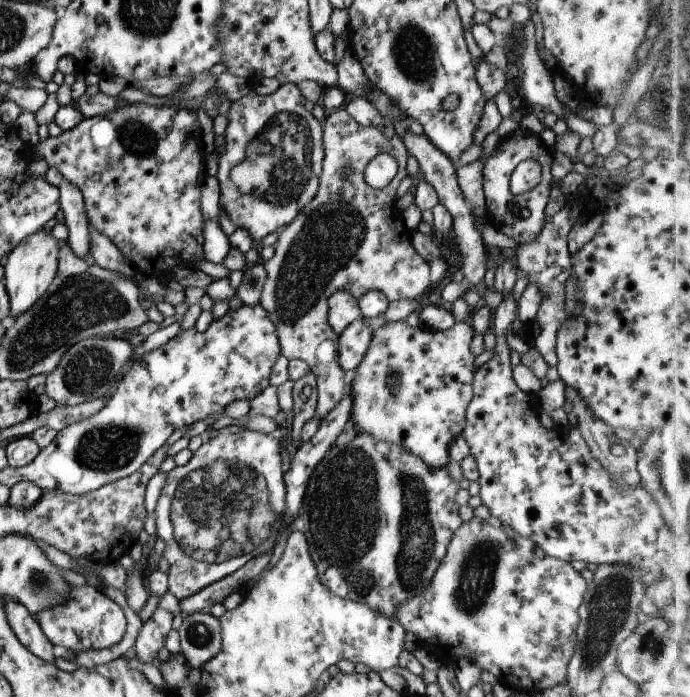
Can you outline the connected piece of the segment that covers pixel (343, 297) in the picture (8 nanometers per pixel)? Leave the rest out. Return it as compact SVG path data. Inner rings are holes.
M337 290L327 298L326 314L330 328L337 335L361 318L357 299L343 290Z

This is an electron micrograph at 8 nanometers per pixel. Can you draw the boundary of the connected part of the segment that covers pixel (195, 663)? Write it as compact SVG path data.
M192 613L182 617L178 630L180 654L190 668L199 670L220 650L220 620L210 613Z

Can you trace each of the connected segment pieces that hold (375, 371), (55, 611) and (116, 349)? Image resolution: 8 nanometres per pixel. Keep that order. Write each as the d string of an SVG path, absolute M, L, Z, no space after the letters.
M400 321L386 322L386 326L378 327L373 332L374 336L372 337L371 345L365 352L363 359L360 360L359 366L351 375L347 376L347 379L351 382L349 386L352 397L352 410L349 418L356 429L356 434L360 431L361 433L369 434L377 441L399 444L404 450L414 453L420 460L423 460L423 463L427 464L431 469L444 467L448 463L448 449L451 442L462 432L466 407L472 398L472 379L476 373L475 357L470 352L470 343L474 334L472 328L461 321L457 321L447 331L438 332L431 331L429 328L422 326L422 324L418 328L411 328L405 321Z
M87 584L72 587L70 598L63 605L40 611L33 618L51 645L59 645L75 654L90 649L101 650L117 644L125 634L126 627L121 608L101 591L97 591L97 588Z
M92 337L73 344L59 360L55 369L46 375L44 394L56 406L74 406L104 397L111 389L132 348L121 338Z

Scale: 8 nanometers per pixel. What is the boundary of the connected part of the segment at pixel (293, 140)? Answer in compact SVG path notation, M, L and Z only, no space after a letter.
M295 83L279 85L269 96L259 96L250 91L239 100L231 101L227 112L227 128L223 132L224 151L218 155L219 166L215 177L219 183L219 204L235 227L242 227L255 240L261 241L274 231L279 231L313 199L322 172L324 147L322 124L304 108Z

